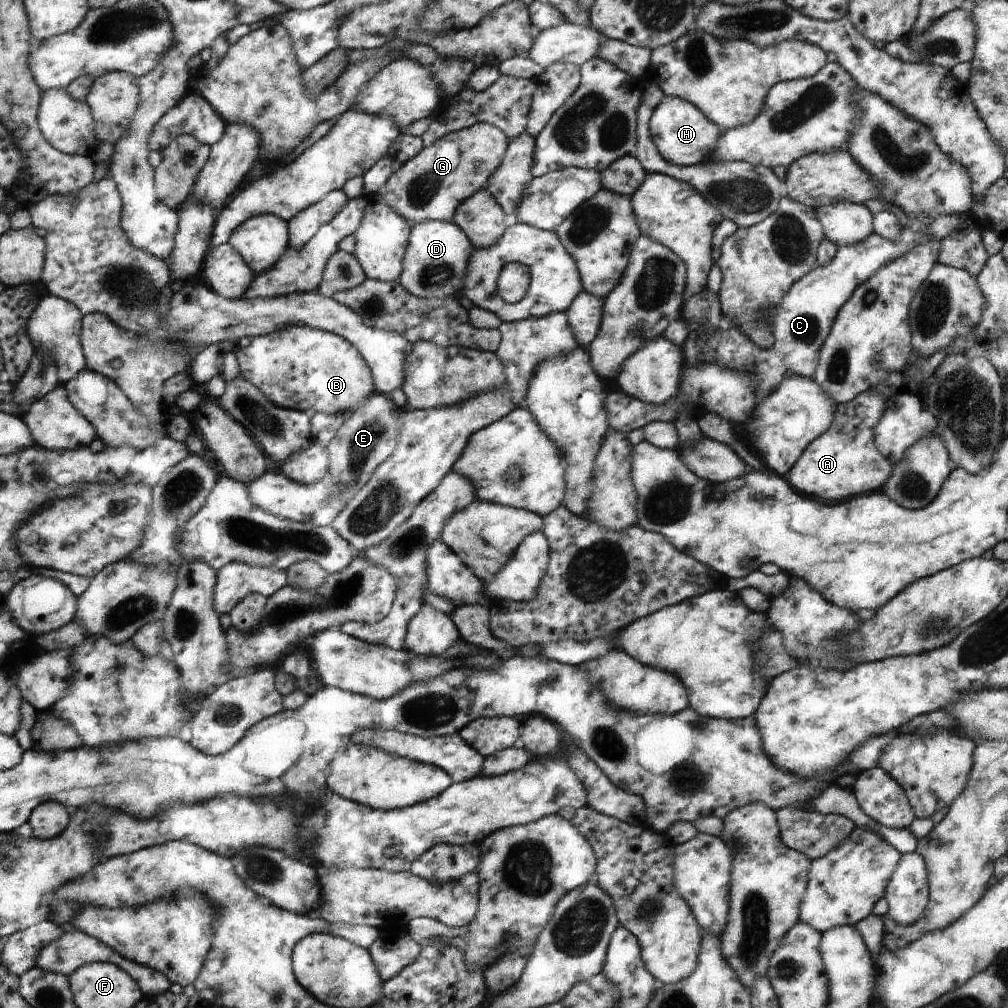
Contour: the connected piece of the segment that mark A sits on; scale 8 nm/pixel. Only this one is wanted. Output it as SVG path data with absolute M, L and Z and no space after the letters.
M870 389L862 392L861 395L858 395L856 399L849 403L837 404L835 423L820 439L814 440L806 447L802 460L798 460L798 468L794 468L794 472L789 472L790 476L785 476L789 483L800 493L805 493L810 497L816 497L828 503L839 503L840 501L846 501L846 498L850 498L850 496L868 494L868 492L872 493L878 488L884 488L893 472L890 462L884 458L884 454L876 446L874 426L880 422L882 414L888 406L886 404L888 399L882 392Z

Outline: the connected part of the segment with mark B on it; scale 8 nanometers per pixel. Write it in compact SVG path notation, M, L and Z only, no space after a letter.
M289 326L270 336L252 338L246 348L239 347L239 374L253 381L274 404L294 410L324 412L347 417L348 410L362 398L368 400L374 390L365 357L345 337L309 326Z

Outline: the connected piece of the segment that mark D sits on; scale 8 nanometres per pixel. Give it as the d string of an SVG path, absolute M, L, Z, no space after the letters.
M424 220L414 224L399 283L420 298L460 299L463 296L468 259L474 250L469 236L453 222Z

